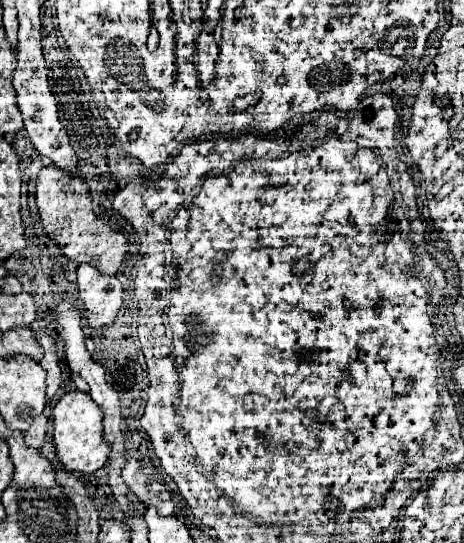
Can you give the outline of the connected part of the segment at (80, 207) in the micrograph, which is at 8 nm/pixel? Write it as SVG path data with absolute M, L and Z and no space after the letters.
M54 166L42 168L36 180L36 204L42 214L44 232L58 242L66 258L78 264L92 264L102 274L116 274L116 268L120 268L122 256L128 250L128 236L124 232L112 230L94 214L92 192L84 178L72 180L68 174L62 174L62 170L56 170Z

